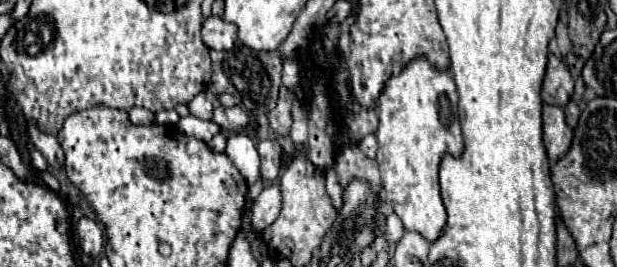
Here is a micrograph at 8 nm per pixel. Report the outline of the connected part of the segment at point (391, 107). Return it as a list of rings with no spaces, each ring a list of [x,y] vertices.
[[[413,59],[399,75],[387,81],[377,103],[377,163],[385,189],[385,203],[399,215],[405,231],[421,233],[429,243],[441,237],[447,221],[447,211],[439,193],[439,163],[445,155],[463,155],[457,101],[459,95],[449,71],[437,71],[425,59]]]

